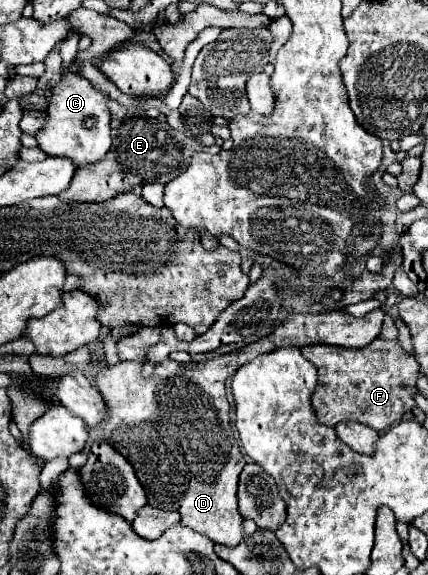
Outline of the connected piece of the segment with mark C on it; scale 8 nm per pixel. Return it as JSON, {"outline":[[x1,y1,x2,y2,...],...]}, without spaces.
{"outline":[[75,73,63,75,51,91,45,127,37,133,39,149,49,157,69,157,77,167,101,161,111,147,111,117,107,111,107,101,109,97,97,91,85,77]]}

